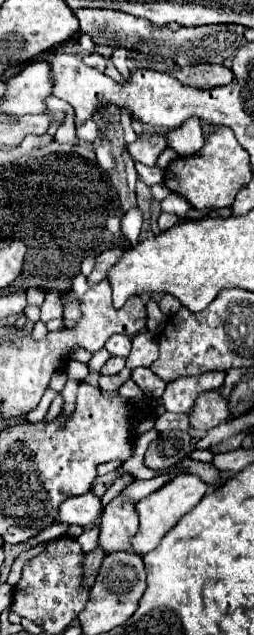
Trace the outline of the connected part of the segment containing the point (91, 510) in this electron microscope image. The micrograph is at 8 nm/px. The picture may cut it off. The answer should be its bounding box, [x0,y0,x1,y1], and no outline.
[58,491,102,527]

